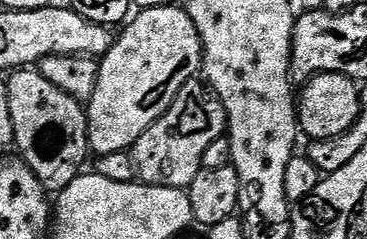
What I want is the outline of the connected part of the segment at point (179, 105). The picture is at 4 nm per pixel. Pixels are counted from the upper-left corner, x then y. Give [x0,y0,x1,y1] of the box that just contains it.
[129,81,227,188]

